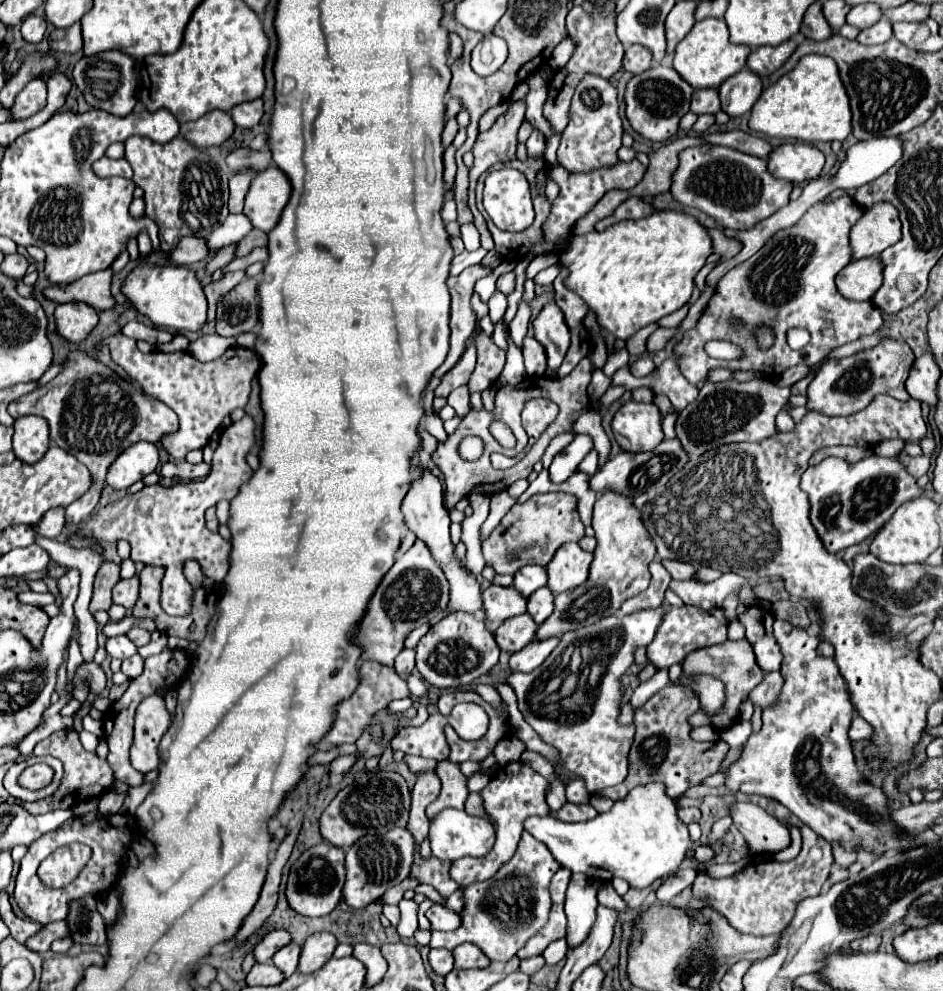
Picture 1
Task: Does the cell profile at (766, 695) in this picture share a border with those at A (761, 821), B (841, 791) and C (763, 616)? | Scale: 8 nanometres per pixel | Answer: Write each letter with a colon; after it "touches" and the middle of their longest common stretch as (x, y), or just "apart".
A: apart
B: touches (779, 693)
C: touches (773, 670)

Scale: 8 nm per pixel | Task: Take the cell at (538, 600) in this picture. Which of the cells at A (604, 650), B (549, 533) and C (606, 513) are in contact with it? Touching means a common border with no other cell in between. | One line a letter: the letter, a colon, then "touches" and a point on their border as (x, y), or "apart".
A: apart
B: apart
C: touches (550, 614)

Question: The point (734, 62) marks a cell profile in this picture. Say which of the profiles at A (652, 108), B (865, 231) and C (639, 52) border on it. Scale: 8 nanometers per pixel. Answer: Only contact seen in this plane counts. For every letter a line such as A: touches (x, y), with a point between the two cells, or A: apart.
A: touches (682, 77)
B: apart
C: apart

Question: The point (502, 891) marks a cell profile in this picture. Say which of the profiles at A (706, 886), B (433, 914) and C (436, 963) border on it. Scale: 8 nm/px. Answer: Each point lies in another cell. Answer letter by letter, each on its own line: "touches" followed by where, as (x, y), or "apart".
A: apart
B: touches (450, 930)
C: touches (440, 948)

